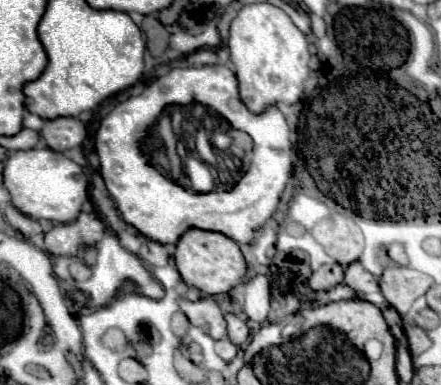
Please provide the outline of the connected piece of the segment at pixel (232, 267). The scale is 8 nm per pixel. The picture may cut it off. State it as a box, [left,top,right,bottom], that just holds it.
[174,228,246,294]

